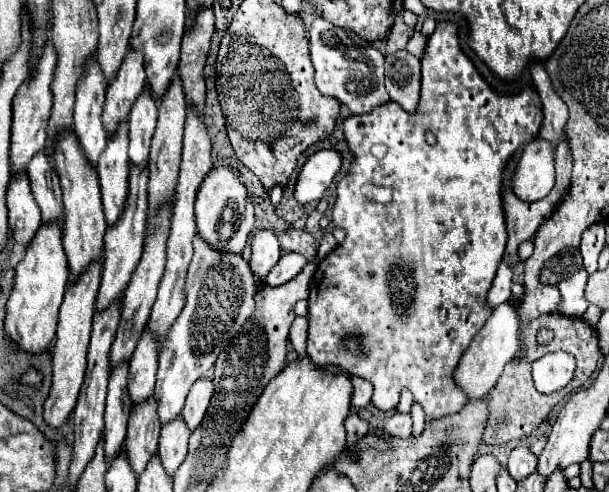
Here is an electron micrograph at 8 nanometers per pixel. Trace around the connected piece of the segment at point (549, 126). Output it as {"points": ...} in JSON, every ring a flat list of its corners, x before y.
{"points":[[541,63,531,65,531,75,533,75,535,89,537,89,541,103,543,103,543,125,541,125,541,131,539,131,539,139,551,141,551,145,557,147,559,141,565,135,565,123,567,123,567,117,569,117,567,105,553,91,549,75,545,73]]}

